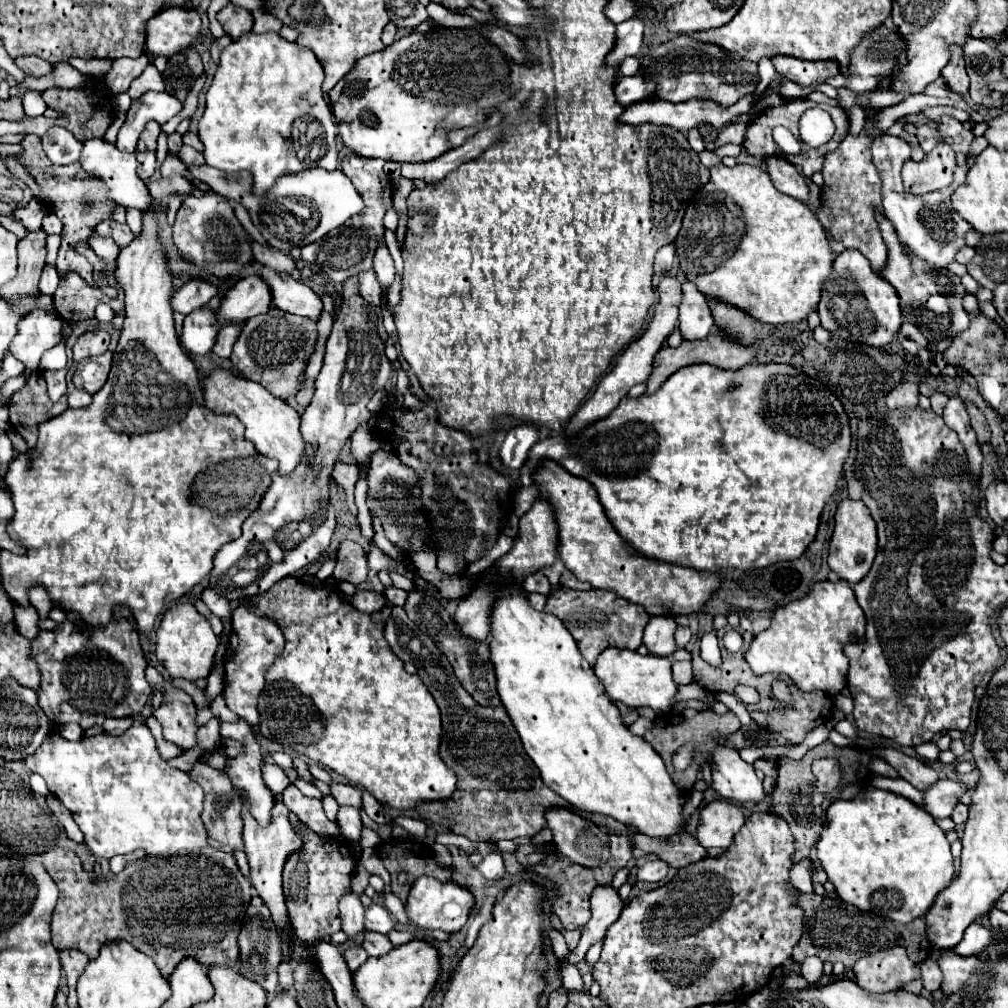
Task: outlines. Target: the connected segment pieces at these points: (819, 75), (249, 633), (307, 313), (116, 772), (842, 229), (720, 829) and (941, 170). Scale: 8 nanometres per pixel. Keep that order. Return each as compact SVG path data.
M774 56L772 58L774 68L784 76L786 80L792 80L800 86L818 86L826 78L838 74L838 64L834 60L798 60L798 58L786 58L786 56Z
M238 606L238 610L232 614L232 634L230 644L224 654L224 702L226 706L236 712L240 718L250 722L254 728L258 728L260 716L256 710L260 692L264 688L264 672L270 668L270 664L276 660L276 656L284 648L284 636L276 622L270 622L268 618L258 618L244 606Z
M262 268L260 274L266 278L272 296L274 296L274 306L288 312L288 314L298 314L304 318L310 318L312 322L318 322L324 310L324 304L318 294L314 294L308 286L298 284L290 278L278 276L270 268Z
M134 720L122 736L94 734L78 742L66 742L58 732L50 732L42 746L26 758L26 766L46 780L48 790L72 812L74 822L84 834L84 844L98 858L130 854L138 848L152 856L172 856L180 852L196 852L208 846L208 832L200 820L204 790L182 770L170 768L158 754L156 740L148 726Z
M864 132L860 136L846 136L840 146L826 156L824 162L824 186L822 186L822 212L820 220L824 222L826 230L834 236L834 240L840 240L846 248L860 250L872 264L872 270L876 274L882 272L882 266L886 262L886 246L880 236L878 222L874 218L874 208L882 210L882 198L880 198L880 174L876 166L872 164L870 154L872 138L868 138Z
M714 800L700 810L700 822L696 828L696 840L704 848L728 848L734 834L744 826L746 818L740 806L726 800Z
M940 142L932 148L932 154L924 156L920 162L908 160L904 164L902 168L904 188L912 194L924 194L946 188L952 182L954 166L956 166L954 150L948 144Z

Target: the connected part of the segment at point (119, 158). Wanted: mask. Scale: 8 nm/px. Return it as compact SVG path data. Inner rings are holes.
M92 138L92 140L84 142L78 162L90 178L96 178L108 186L108 190L110 190L108 198L114 200L116 204L122 204L126 208L138 208L142 212L152 206L152 196L150 196L146 184L136 174L136 154L120 152L116 146L106 144L102 138Z

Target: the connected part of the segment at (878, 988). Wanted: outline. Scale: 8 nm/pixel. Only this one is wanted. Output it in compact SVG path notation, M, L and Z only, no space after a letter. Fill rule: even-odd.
M902 946L878 950L860 958L854 964L854 978L860 988L880 994L900 990L904 982L910 982L920 976L918 964L914 964Z

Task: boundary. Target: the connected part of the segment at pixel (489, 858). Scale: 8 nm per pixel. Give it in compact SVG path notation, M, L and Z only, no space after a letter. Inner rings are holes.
M492 848L492 852L486 854L482 858L482 862L478 864L478 870L488 880L500 880L500 878L504 878L506 870L504 870L504 860L502 860L500 852L496 848Z

